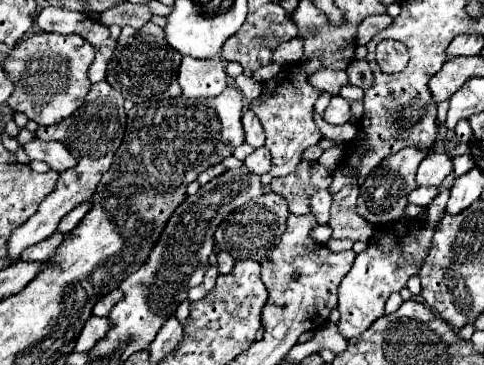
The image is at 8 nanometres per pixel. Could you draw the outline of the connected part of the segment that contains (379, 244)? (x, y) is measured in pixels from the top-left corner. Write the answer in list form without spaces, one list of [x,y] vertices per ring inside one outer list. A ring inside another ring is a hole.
[[[403,219],[397,223],[389,223],[389,227],[375,227],[373,239],[369,241],[369,249],[359,253],[359,257],[355,257],[351,271],[345,275],[345,279],[339,285],[337,309],[341,313],[341,319],[337,327],[345,339],[357,337],[363,331],[367,331],[371,323],[385,313],[383,307],[387,297],[393,291],[401,291],[407,279],[419,273],[415,265],[419,265],[423,261],[425,251],[429,251],[433,231],[435,229],[421,219]],[[413,255],[415,255],[415,265],[411,263]]]

